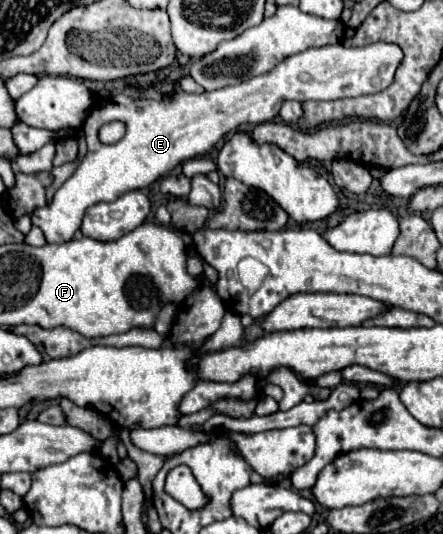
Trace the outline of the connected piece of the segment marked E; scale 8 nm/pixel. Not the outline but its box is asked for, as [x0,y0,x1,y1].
[30,42,402,242]

